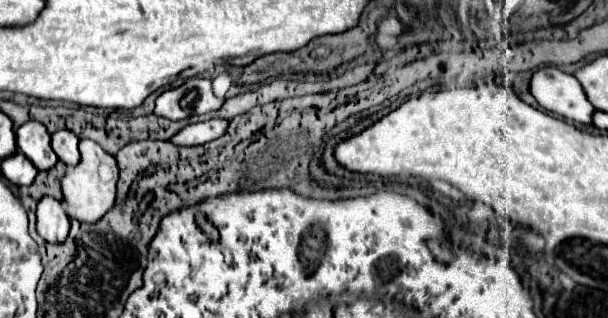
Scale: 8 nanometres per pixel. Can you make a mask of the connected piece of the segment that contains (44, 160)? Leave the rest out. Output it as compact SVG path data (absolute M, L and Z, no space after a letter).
M25 122L17 130L17 148L39 168L49 170L55 166L57 156L51 150L51 138L41 122Z

